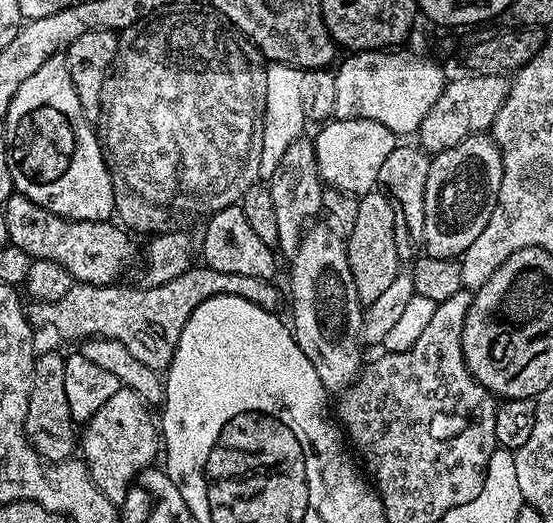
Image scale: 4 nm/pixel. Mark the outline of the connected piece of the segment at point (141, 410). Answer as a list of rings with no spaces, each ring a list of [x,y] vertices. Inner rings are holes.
[[[121,388],[116,394],[112,394],[112,398],[108,398],[108,402],[104,402],[104,406],[100,406],[100,410],[96,410],[96,414],[92,414],[92,418],[85,421],[83,430],[80,432],[80,456],[86,461],[90,477],[94,485],[100,490],[100,494],[104,494],[104,498],[108,498],[108,502],[121,506],[126,500],[126,495],[130,489],[130,485],[137,480],[141,472],[146,471],[155,463],[154,460],[160,456],[160,432],[156,427],[156,420],[150,417],[151,409],[148,405],[136,395],[130,388]]]

